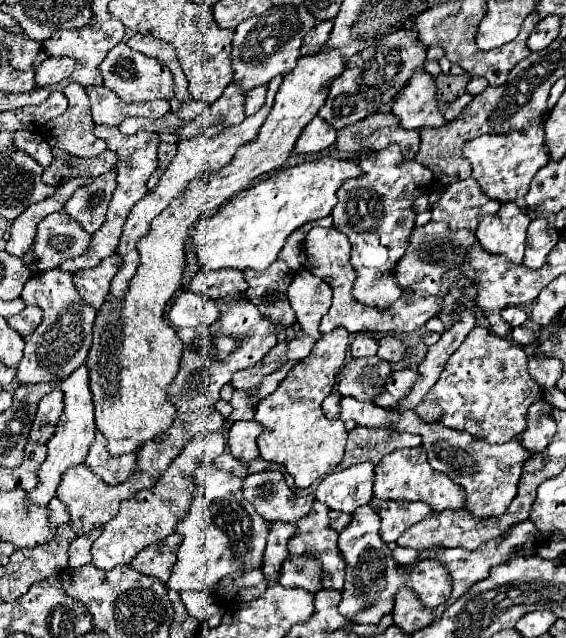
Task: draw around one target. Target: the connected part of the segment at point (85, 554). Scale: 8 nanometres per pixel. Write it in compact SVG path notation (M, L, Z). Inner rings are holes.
M95 529L89 537L77 537L71 545L69 545L69 567L81 567L81 565L87 565L91 563L91 553L89 553L89 547L93 543L93 539L99 535L101 529Z

